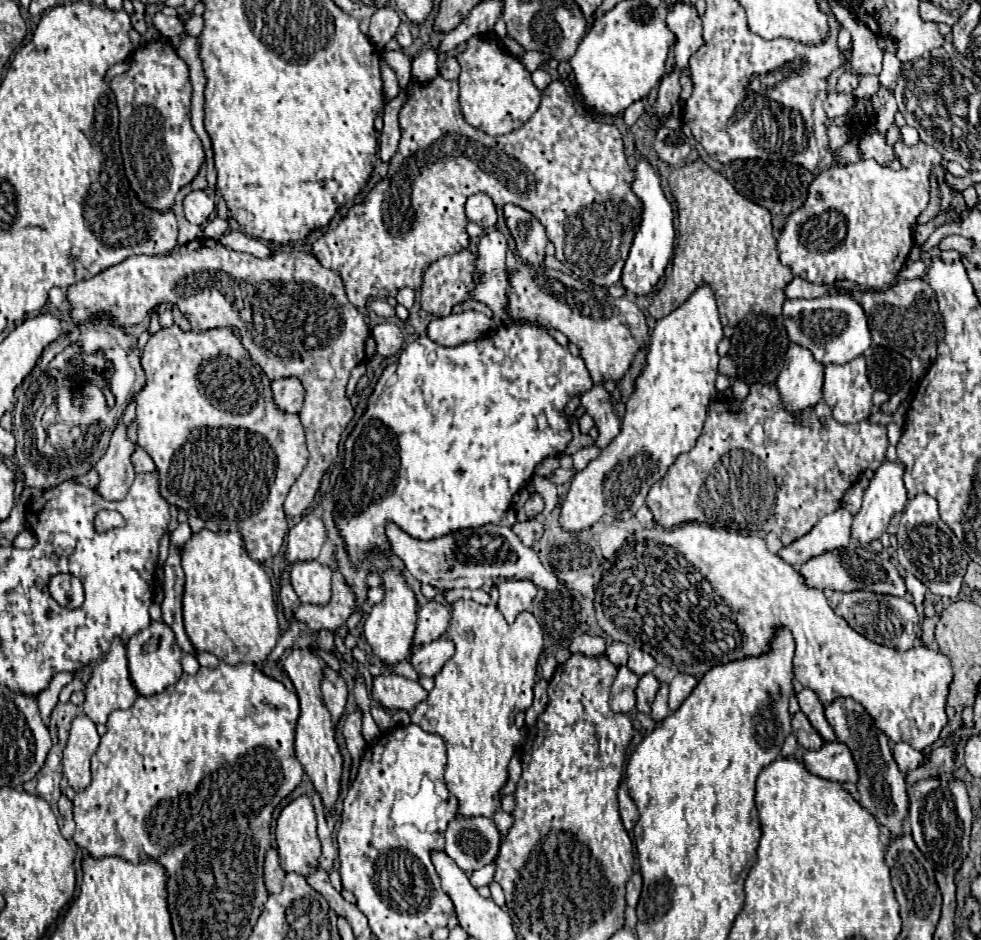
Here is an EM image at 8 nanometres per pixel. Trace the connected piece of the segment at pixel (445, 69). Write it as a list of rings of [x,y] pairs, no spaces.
[[[448,56],[442,64],[440,64],[440,76],[446,80],[456,80],[460,76],[460,64],[456,60],[456,56]]]

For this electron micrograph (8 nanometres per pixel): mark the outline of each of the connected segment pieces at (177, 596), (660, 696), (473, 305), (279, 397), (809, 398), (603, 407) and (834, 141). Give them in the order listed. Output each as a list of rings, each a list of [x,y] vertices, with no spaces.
[[[170,544],[168,560],[164,562],[164,600],[162,600],[162,620],[172,628],[176,642],[182,652],[194,654],[194,646],[184,632],[182,624],[182,592],[184,592],[184,572],[180,566],[180,550]]]
[[[660,684],[660,690],[656,694],[656,700],[652,704],[652,718],[656,722],[662,722],[666,716],[668,716],[668,684]]]
[[[466,300],[460,304],[462,305],[463,311],[475,310],[482,312],[482,314],[486,314],[488,318],[492,318],[492,316],[494,316],[494,312],[492,312],[492,310],[490,310],[486,304],[482,304],[482,302],[476,302],[476,300]]]
[[[296,378],[274,380],[272,394],[274,394],[274,404],[278,410],[288,412],[288,414],[300,412],[302,400],[304,400],[304,388],[302,388],[300,380],[296,380]]]
[[[790,344],[784,368],[776,380],[784,406],[790,412],[804,410],[822,400],[824,364],[818,362],[804,346]]]
[[[594,384],[586,394],[582,394],[582,406],[594,418],[596,428],[600,432],[596,446],[606,448],[610,444],[612,436],[616,436],[616,432],[620,432],[620,418],[614,414],[610,394],[604,388],[604,384]]]
[[[830,124],[828,126],[828,146],[832,150],[838,150],[846,140],[848,140],[848,134],[846,134],[844,128],[840,128],[836,124]]]

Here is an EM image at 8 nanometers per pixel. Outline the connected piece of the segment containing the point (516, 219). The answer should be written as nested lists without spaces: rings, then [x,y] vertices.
[[[516,204],[504,206],[504,218],[510,228],[510,234],[516,240],[516,248],[520,256],[526,260],[526,264],[538,266],[544,260],[544,248],[546,248],[546,230],[530,212]]]

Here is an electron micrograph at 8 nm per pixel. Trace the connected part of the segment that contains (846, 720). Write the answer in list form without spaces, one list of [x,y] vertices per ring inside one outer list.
[[[838,698],[826,704],[826,718],[836,732],[836,738],[852,750],[856,762],[860,764],[860,780],[856,782],[860,790],[860,804],[892,832],[892,838],[900,836],[902,834],[900,824],[908,812],[908,796],[906,796],[908,784],[906,778],[900,774],[894,756],[890,754],[888,736],[876,726],[874,718],[864,710],[864,706],[852,698]]]

